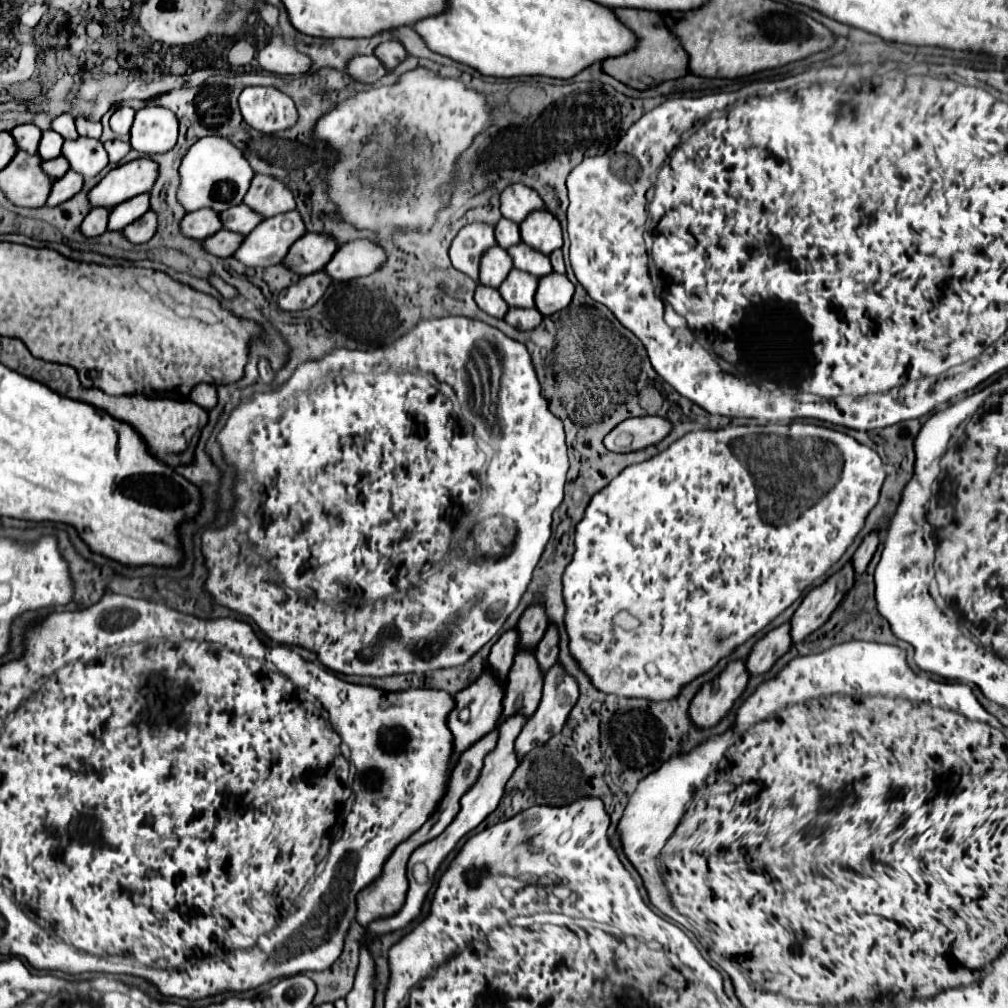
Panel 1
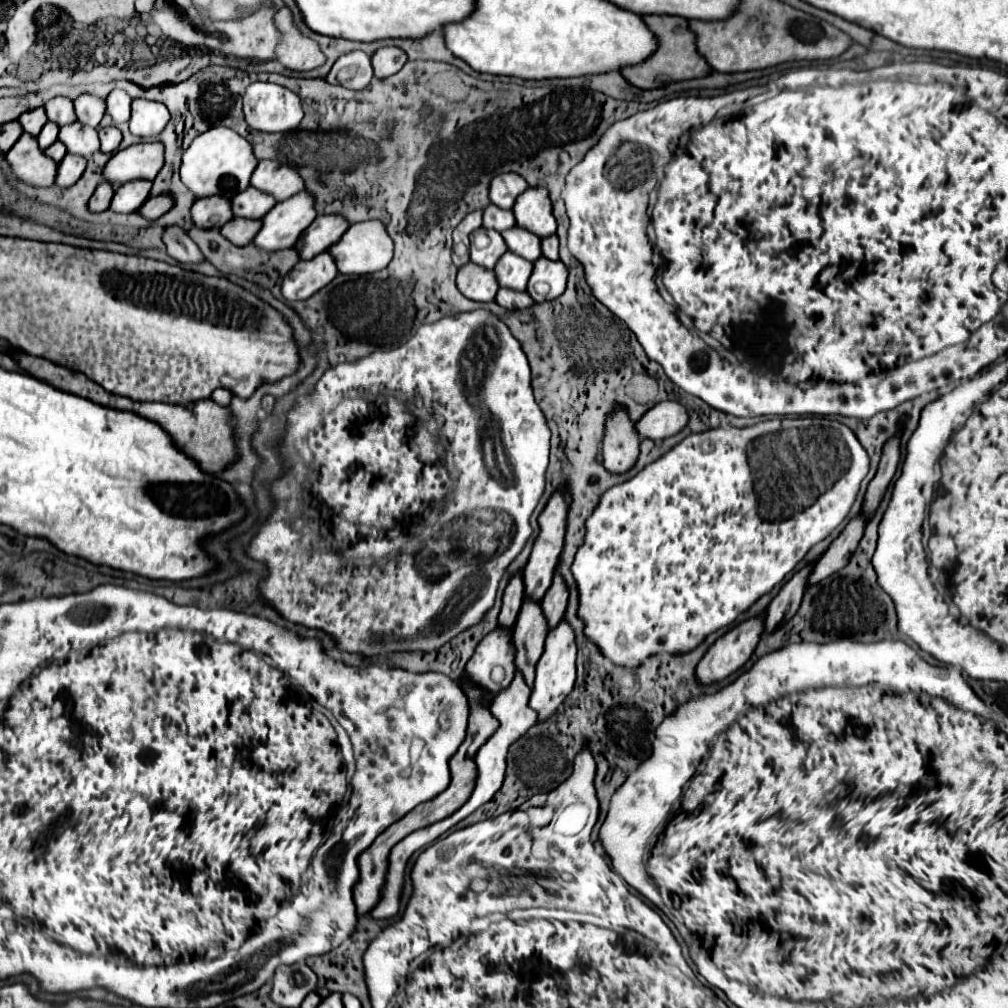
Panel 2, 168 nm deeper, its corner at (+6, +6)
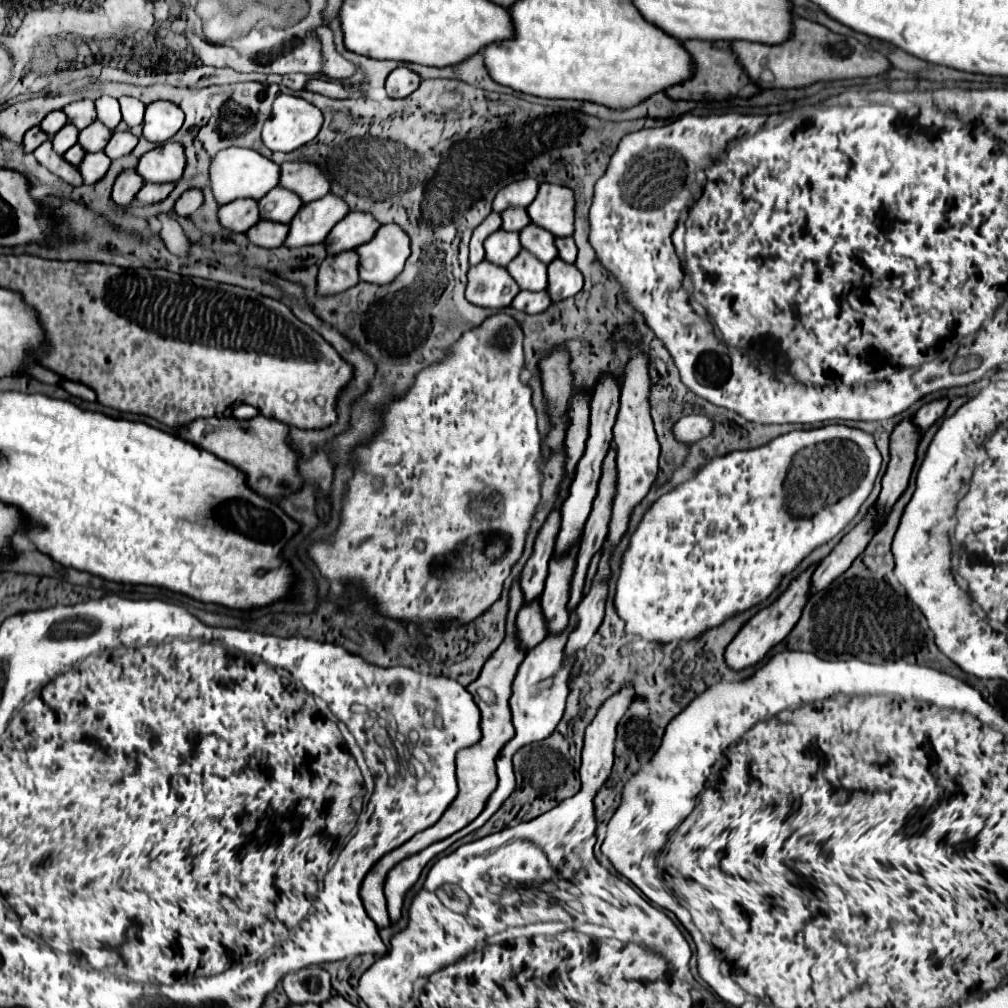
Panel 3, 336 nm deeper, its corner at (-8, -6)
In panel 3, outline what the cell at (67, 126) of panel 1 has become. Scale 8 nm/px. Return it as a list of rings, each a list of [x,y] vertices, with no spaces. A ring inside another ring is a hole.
[[[83,98],[83,100],[77,100],[77,102],[67,104],[63,108],[63,112],[69,116],[69,122],[77,126],[77,130],[83,130],[85,126],[89,126],[97,118],[95,104],[89,98]]]

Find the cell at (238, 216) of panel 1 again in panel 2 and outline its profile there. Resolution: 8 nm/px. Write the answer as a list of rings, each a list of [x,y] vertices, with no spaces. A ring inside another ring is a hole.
[[[247,188],[245,192],[237,194],[231,200],[231,210],[235,218],[251,218],[259,220],[267,214],[269,208],[273,208],[277,202],[271,196],[265,196],[265,192],[257,192],[257,188]]]

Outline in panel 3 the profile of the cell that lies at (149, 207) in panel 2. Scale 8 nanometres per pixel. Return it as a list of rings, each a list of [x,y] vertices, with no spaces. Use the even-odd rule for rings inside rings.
[[[191,188],[181,194],[181,198],[175,202],[173,210],[179,216],[191,216],[201,204],[203,204],[203,192],[199,188]]]

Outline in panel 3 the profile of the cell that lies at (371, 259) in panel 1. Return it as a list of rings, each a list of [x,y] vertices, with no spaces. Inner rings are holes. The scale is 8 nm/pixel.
[[[383,224],[379,228],[379,232],[375,234],[375,238],[365,242],[365,244],[361,244],[357,248],[357,252],[361,256],[361,262],[359,262],[359,276],[361,276],[361,280],[373,282],[373,284],[389,284],[403,270],[405,260],[411,254],[409,252],[409,236],[397,224]]]

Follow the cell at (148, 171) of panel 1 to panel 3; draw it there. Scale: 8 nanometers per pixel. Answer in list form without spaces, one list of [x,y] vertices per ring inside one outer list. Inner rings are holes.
[[[165,142],[139,158],[137,172],[145,182],[177,182],[185,168],[185,152],[179,142]]]

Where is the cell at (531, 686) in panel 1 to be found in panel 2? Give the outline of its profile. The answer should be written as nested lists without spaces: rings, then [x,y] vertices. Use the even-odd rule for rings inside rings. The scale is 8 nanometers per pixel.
[[[523,602],[523,608],[513,626],[513,646],[515,646],[515,668],[523,674],[529,688],[535,680],[535,664],[543,654],[543,642],[549,628],[545,628],[545,618],[541,616],[539,604]]]

